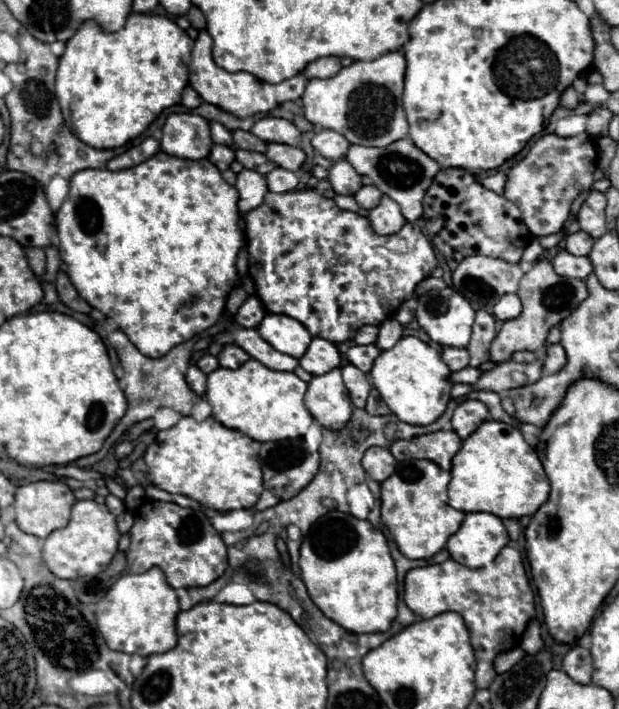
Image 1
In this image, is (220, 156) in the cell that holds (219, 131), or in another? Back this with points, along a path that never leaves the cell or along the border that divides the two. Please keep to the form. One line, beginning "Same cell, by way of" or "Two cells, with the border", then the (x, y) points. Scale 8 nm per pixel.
Two cells, with the border (215, 144), (225, 145), (226, 147), (231, 147), (235, 150)

